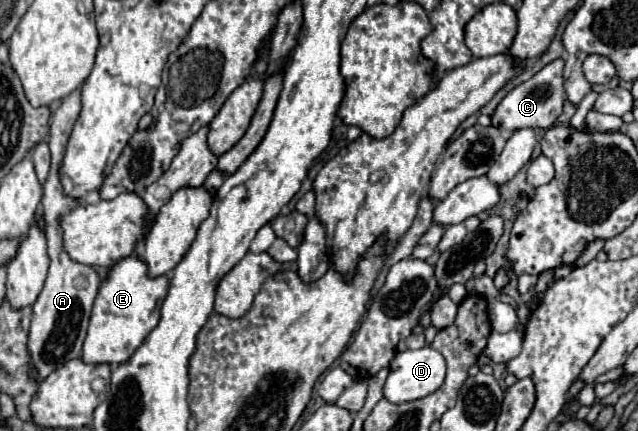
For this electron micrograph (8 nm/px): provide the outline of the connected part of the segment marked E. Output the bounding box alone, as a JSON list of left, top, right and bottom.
[82,256,168,366]

